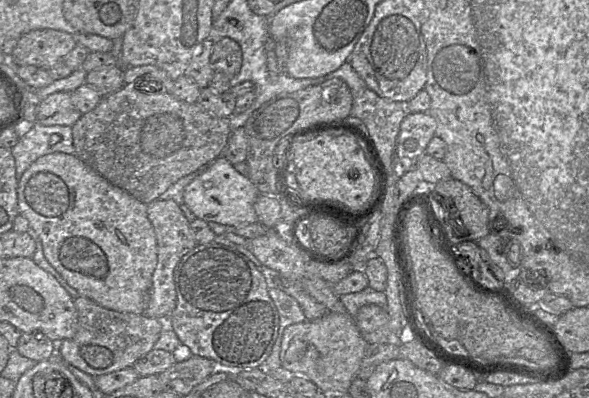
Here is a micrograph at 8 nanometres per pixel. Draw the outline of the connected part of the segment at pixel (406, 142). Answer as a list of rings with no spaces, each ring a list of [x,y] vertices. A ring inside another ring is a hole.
[[[427,112],[408,113],[396,139],[393,172],[397,177],[417,169],[430,140],[435,136],[436,122]]]

